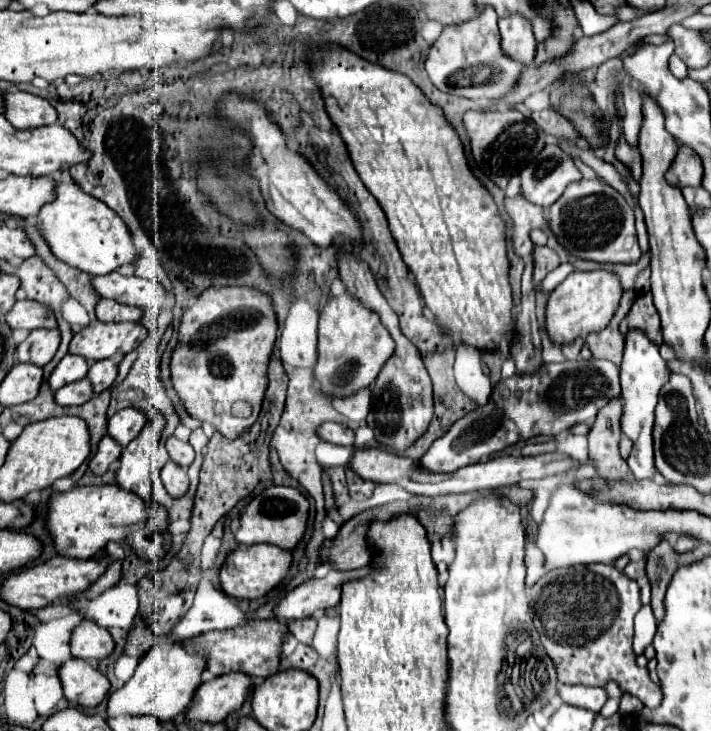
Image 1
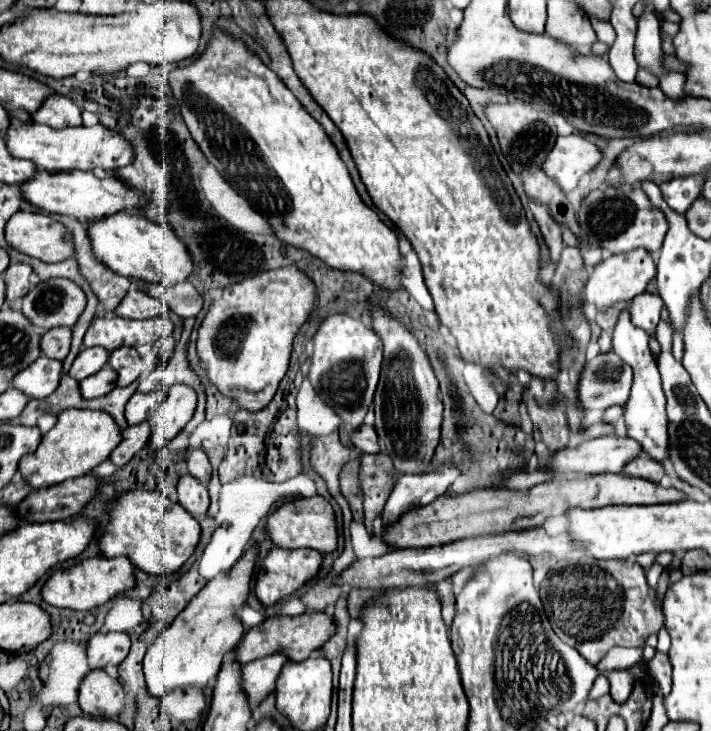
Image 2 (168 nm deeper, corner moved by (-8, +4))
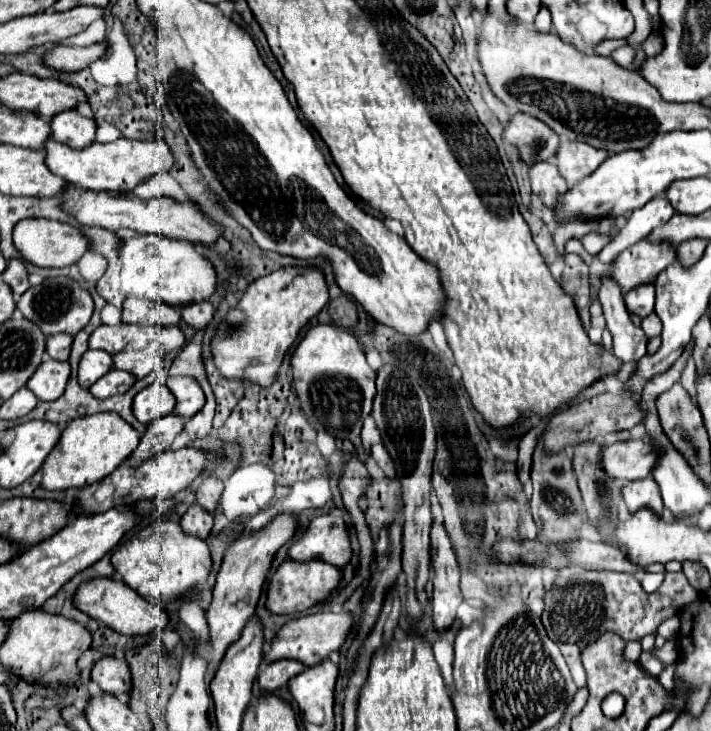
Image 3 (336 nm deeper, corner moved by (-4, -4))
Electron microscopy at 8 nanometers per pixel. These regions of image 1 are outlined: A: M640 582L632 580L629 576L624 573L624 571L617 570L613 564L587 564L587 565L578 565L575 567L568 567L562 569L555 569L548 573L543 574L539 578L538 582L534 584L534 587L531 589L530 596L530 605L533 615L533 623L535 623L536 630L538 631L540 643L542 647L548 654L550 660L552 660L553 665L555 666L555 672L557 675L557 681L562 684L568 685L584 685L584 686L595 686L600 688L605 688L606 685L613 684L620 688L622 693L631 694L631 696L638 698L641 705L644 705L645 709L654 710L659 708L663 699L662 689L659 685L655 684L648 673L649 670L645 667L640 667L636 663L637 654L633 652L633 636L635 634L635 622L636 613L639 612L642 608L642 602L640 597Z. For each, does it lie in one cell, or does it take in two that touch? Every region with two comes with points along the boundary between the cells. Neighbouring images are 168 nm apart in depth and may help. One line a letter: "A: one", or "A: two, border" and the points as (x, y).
A: one

